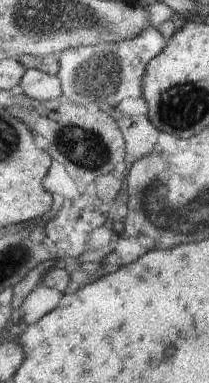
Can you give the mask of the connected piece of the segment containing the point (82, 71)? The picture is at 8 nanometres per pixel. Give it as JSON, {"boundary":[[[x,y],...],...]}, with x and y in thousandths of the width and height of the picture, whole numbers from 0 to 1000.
{"boundary":[[[718,63],[656,97],[584,107],[488,112],[469,120],[388,120],[364,128],[306,133],[297,144],[297,217],[316,227],[292,266],[373,266],[392,245],[450,258],[478,272],[478,285],[498,292],[522,292],[550,285],[560,274],[603,256],[665,256],[689,245],[689,206],[713,183],[713,167],[732,162],[756,144],[770,144],[799,123],[799,104],[742,65]]]}

